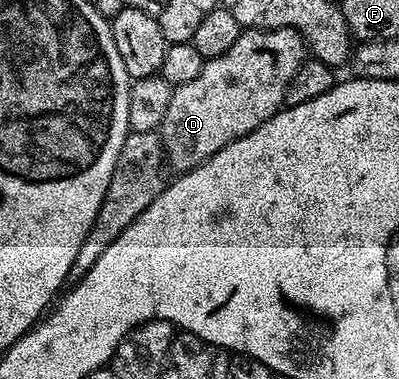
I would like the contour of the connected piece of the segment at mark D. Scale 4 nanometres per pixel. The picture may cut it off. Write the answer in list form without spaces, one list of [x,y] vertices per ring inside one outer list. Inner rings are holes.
[[[292,28],[241,31],[238,42],[226,54],[205,60],[202,74],[194,82],[173,87],[170,106],[158,129],[167,167],[176,174],[189,172],[230,142],[258,130],[262,122],[285,107],[286,86],[305,59],[305,42]]]

